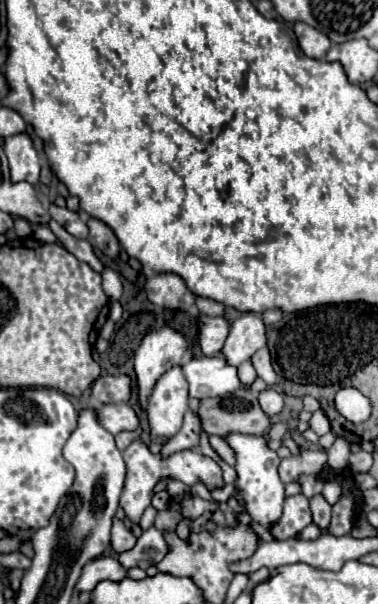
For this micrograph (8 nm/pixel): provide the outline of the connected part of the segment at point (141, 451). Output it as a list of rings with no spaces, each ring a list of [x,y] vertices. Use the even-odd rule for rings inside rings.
[[[134,439],[126,451],[124,451],[124,461],[128,465],[128,475],[126,475],[126,485],[124,485],[124,495],[120,497],[120,507],[124,509],[126,517],[132,521],[132,523],[138,523],[144,509],[152,505],[152,489],[156,487],[156,483],[164,481],[164,479],[176,479],[176,481],[182,481],[186,485],[196,485],[196,483],[202,483],[206,485],[210,491],[216,489],[216,487],[222,487],[224,485],[224,479],[222,479],[222,469],[220,465],[210,459],[210,457],[200,457],[198,451],[194,449],[186,449],[186,451],[176,451],[172,453],[170,457],[162,457],[160,453],[152,453],[148,445],[142,441],[142,439]]]

